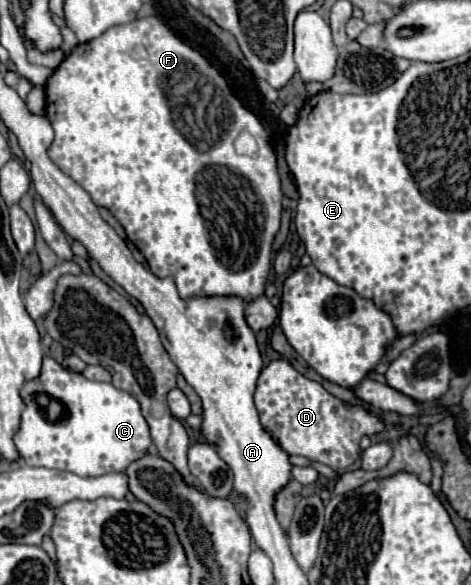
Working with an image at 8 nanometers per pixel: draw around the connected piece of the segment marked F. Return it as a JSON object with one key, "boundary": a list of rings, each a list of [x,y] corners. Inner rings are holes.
{"boundary":[[[149,16],[143,20],[133,20],[123,26],[113,26],[111,30],[103,32],[99,38],[93,38],[91,42],[77,44],[77,48],[65,56],[65,60],[53,70],[49,80],[45,82],[45,114],[55,130],[55,138],[47,150],[49,158],[67,174],[71,176],[83,190],[89,192],[91,200],[97,206],[107,208],[113,212],[113,216],[121,222],[121,226],[127,232],[127,238],[139,248],[139,252],[145,256],[149,270],[157,278],[173,276],[177,284],[177,292],[183,300],[195,298],[195,296],[239,296],[243,302],[255,300],[257,296],[263,296],[267,274],[271,268],[271,246],[273,238],[279,230],[281,220],[281,180],[277,174],[277,158],[275,150],[269,144],[269,132],[259,122],[255,114],[251,114],[229,90],[225,78],[187,42],[181,42],[169,26],[157,18]],[[241,130],[249,130],[259,144],[257,152],[257,168],[245,166],[245,156],[239,156],[233,148],[233,140],[239,136]]]}

